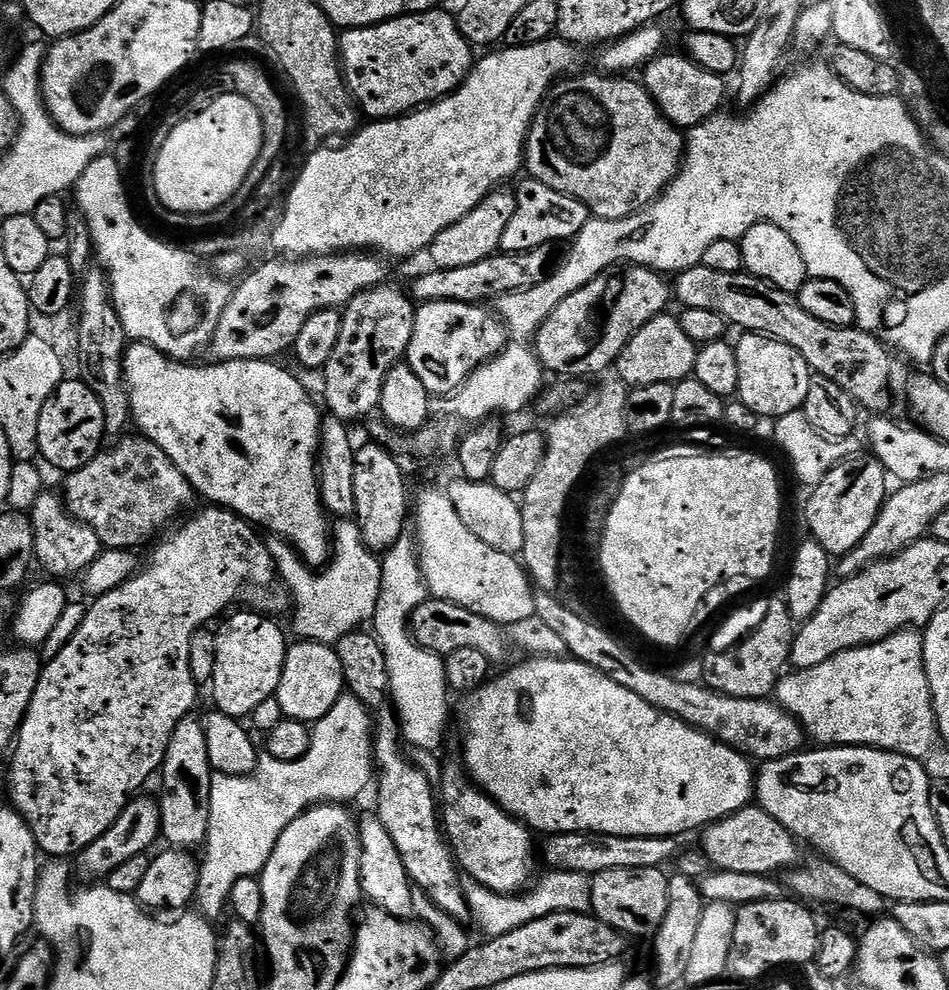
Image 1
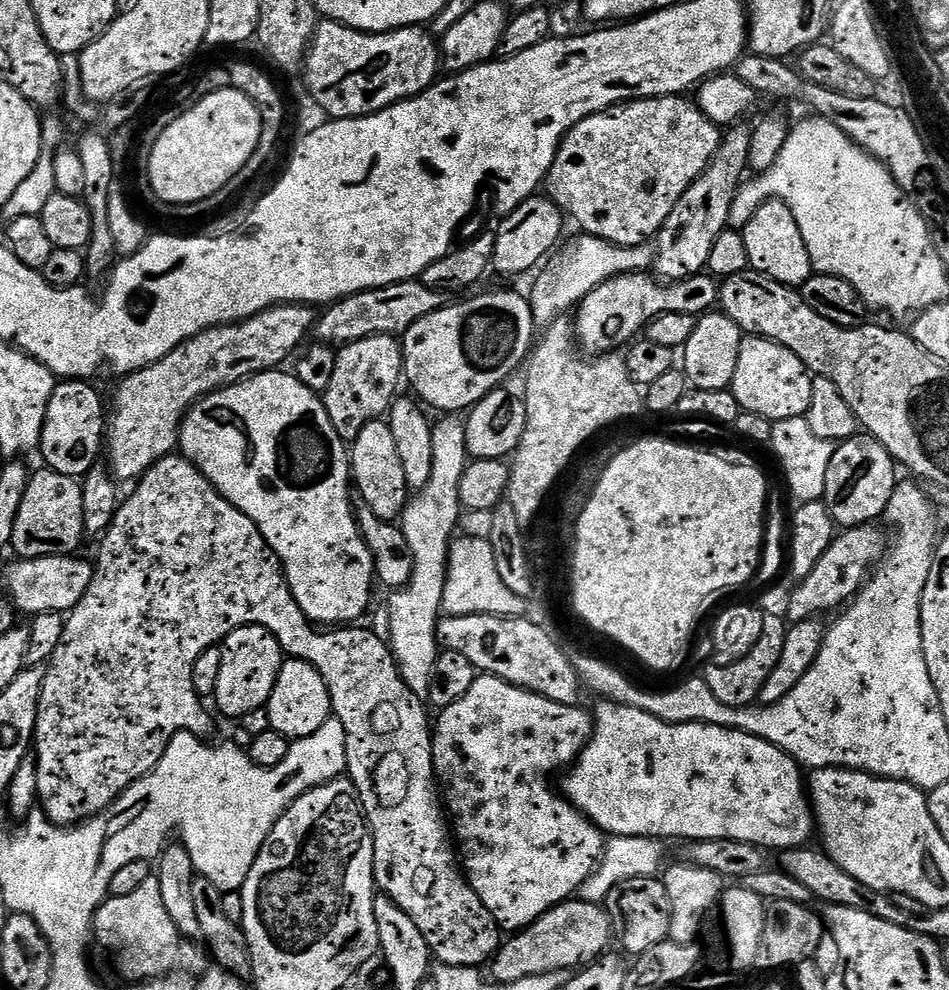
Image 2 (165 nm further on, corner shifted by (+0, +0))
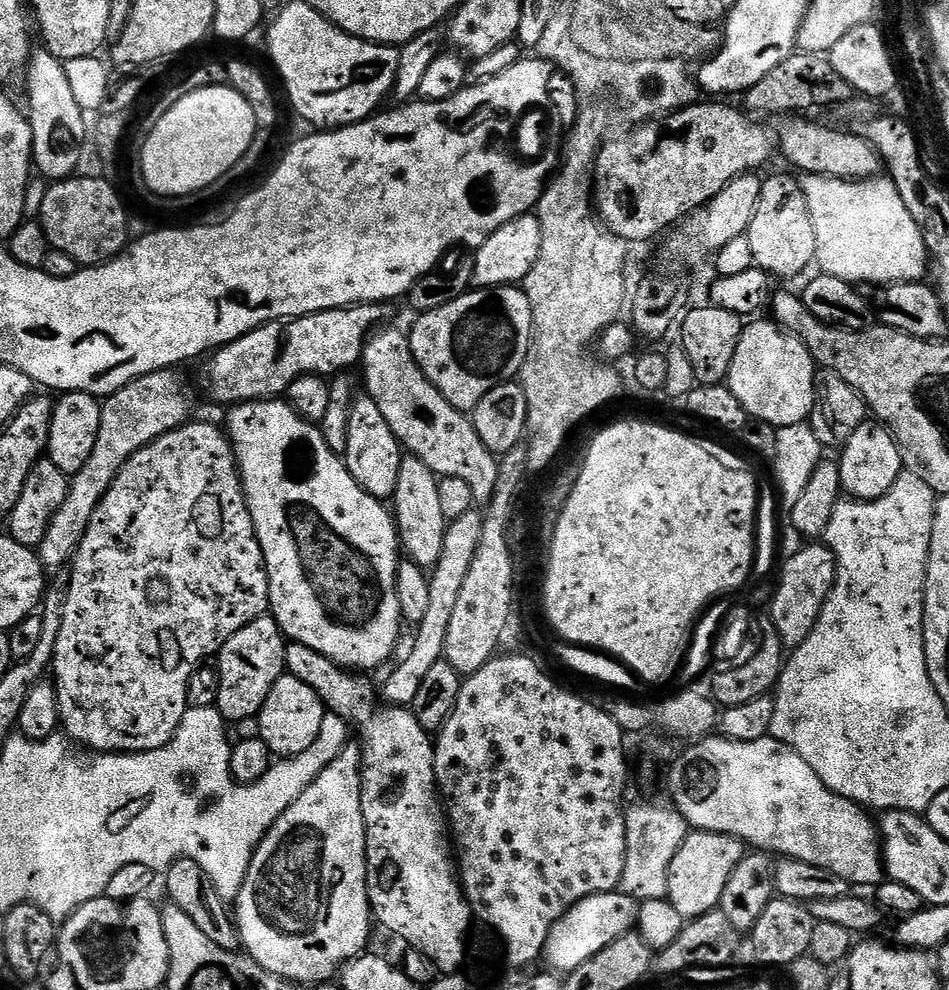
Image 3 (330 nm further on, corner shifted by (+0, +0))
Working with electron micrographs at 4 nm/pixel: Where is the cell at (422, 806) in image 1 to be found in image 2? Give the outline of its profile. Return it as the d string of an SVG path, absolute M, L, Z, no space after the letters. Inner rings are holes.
M173 454L162 458L154 466L150 466L150 470L140 477L133 488L136 489L133 490L132 497L128 501L125 499L119 505L112 524L99 541L99 543L101 542L100 553L97 554L96 560L94 559L90 586L86 590L86 594L82 594L82 602L78 602L78 606L74 606L72 611L67 613L62 642L58 646L58 650L54 650L52 659L46 665L34 733L34 755L38 770L36 795L44 815L54 824L75 826L84 823L85 820L91 820L93 816L107 813L107 808L111 809L115 805L116 799L130 785L138 782L138 778L150 774L150 770L154 770L154 766L158 766L158 762L175 732L189 732L201 738L211 737L212 716L200 705L203 704L202 697L194 690L192 681L194 662L198 658L198 654L202 654L207 648L217 647L234 630L238 630L244 624L257 624L276 636L285 657L310 662L310 666L314 666L314 670L318 670L318 674L322 674L322 682L326 682L326 690L330 690L332 715L342 722L343 730L346 731L347 775L359 792L360 805L368 822L372 841L375 843L374 864L377 889L383 895L390 897L404 913L410 915L415 926L426 938L427 944L431 946L433 957L439 963L459 968L480 968L489 963L502 945L502 930L497 926L497 922L489 910L482 905L478 894L468 885L467 877L457 864L456 852L450 841L450 828L435 782L430 716L428 720L429 709L426 707L425 701L413 694L400 677L400 667L397 666L385 637L383 635L375 636L370 629L360 628L361 626L336 626L331 630L317 630L313 627L304 611L298 606L298 602L293 598L292 592L289 591L284 579L284 568L272 547L262 538L258 526L254 522L250 522L250 518L246 518L246 514L238 511L226 497L220 495L218 489L189 460L185 460L183 455Z

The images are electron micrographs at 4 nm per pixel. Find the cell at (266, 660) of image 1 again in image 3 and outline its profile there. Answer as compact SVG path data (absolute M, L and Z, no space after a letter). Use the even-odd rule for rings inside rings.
M265 614L253 618L242 630L227 637L218 653L220 689L216 707L225 721L235 722L251 716L259 717L266 694L286 672L286 637L278 622Z

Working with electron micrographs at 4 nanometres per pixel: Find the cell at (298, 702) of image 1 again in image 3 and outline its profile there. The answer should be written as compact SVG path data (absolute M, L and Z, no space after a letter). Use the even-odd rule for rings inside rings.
M285 674L274 682L270 694L266 694L266 702L259 714L260 740L266 742L273 757L287 758L306 754L310 746L314 746L314 738L322 730L322 718L326 714L324 703L302 682L302 678L294 678L291 674Z

